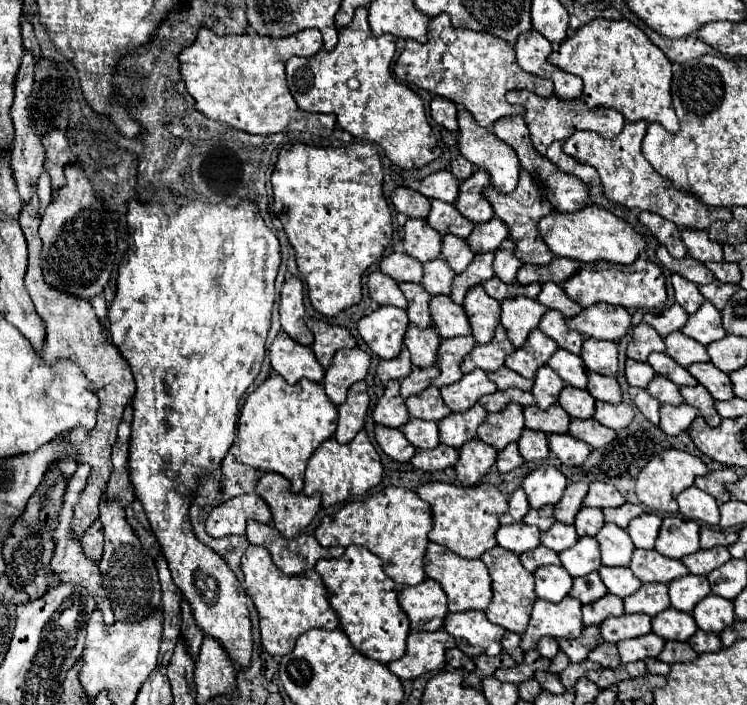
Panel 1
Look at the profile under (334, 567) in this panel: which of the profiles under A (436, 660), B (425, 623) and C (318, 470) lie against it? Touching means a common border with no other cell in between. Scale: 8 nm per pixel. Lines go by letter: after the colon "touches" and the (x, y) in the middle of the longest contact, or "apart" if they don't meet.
A: touches (404, 650)
B: touches (403, 610)
C: apart

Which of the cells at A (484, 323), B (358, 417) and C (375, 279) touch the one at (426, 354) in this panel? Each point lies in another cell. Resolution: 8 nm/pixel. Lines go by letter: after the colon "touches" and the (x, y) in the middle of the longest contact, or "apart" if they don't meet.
A: apart
B: apart
C: apart

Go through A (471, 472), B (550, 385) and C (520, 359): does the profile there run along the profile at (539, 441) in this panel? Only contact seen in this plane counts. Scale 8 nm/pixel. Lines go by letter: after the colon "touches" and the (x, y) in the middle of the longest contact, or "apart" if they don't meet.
A: apart
B: apart
C: apart

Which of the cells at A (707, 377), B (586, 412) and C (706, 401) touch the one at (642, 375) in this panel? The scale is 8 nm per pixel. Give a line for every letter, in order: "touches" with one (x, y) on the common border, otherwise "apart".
A: apart
B: apart
C: apart

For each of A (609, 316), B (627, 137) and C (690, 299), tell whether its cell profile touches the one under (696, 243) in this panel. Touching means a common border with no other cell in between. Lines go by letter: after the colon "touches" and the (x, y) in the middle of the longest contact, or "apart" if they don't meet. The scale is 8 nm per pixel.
A: apart
B: touches (694, 229)
C: apart

